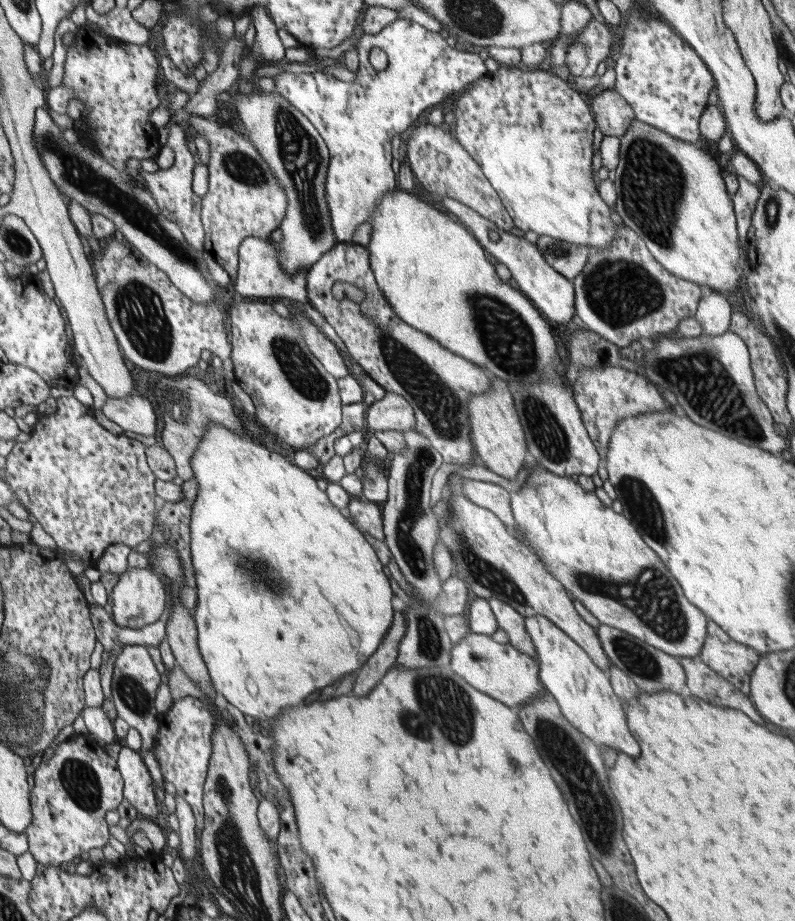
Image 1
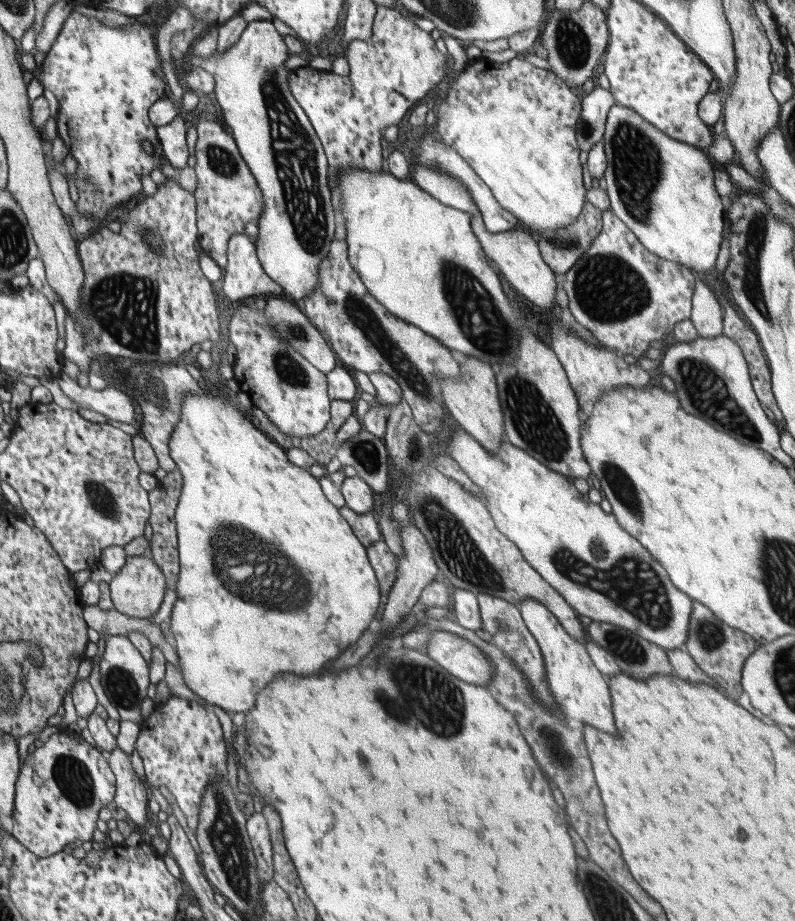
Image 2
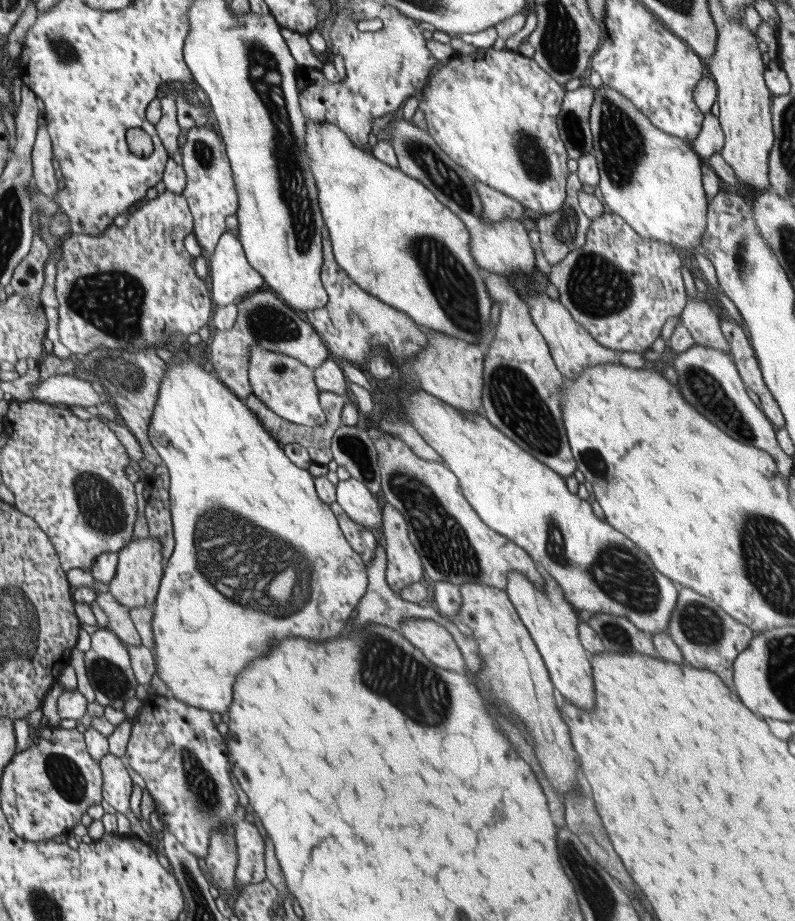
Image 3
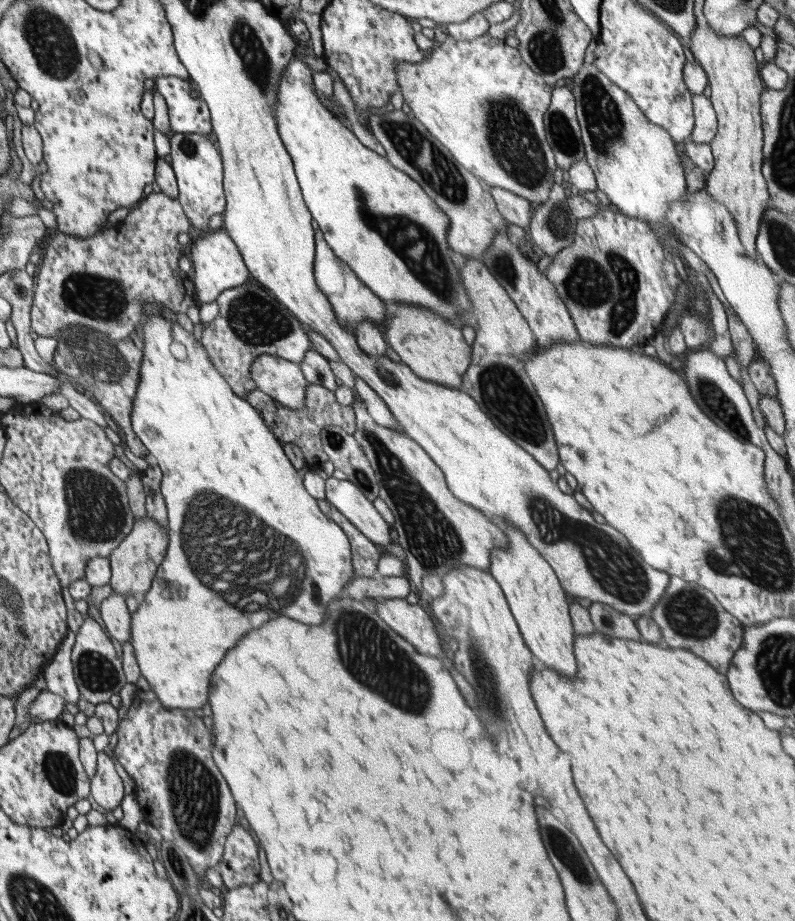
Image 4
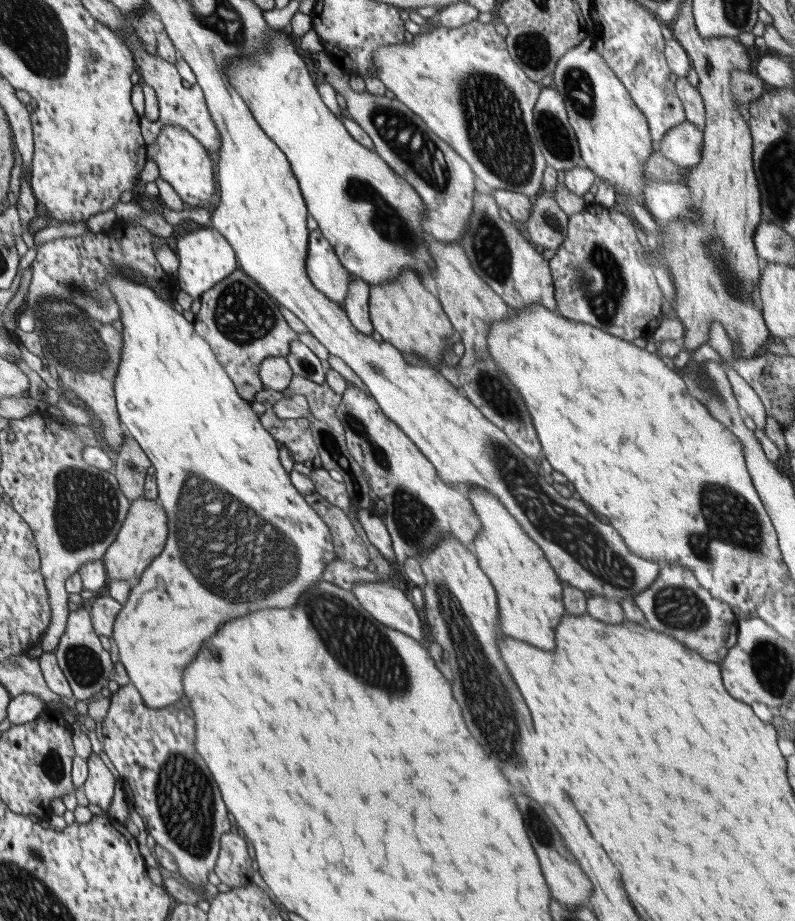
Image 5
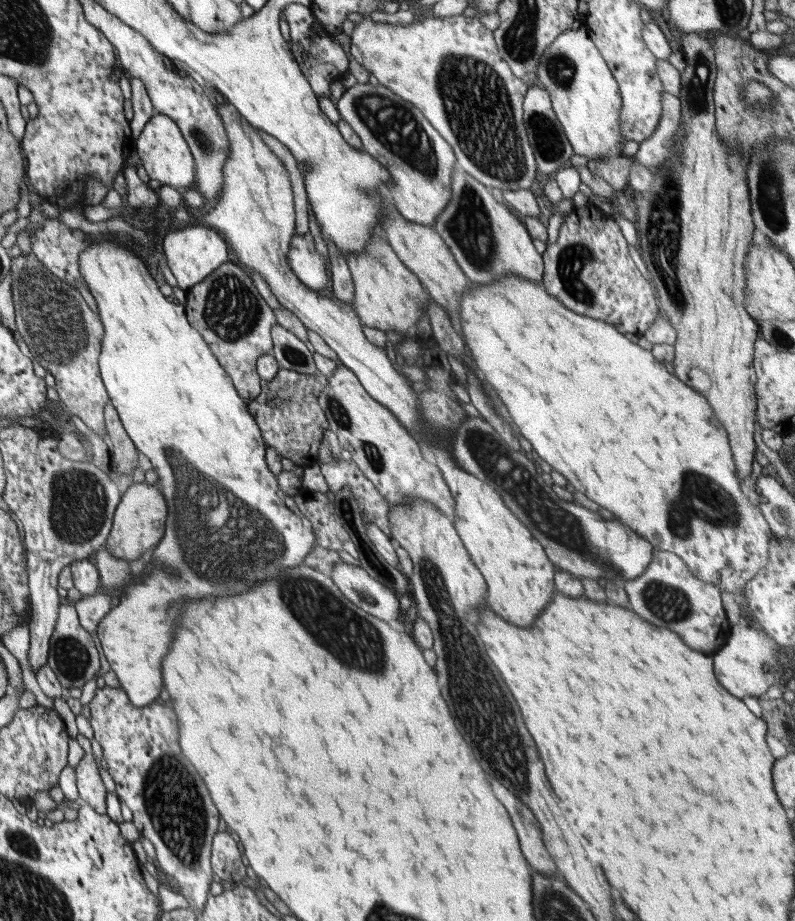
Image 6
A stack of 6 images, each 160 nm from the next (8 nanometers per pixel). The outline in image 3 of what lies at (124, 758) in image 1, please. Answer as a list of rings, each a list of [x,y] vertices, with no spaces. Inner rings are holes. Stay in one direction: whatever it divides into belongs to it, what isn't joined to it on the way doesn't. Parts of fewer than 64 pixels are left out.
[[[106,754],[99,762],[103,774],[103,799],[115,808],[117,812],[126,815],[131,822],[133,836],[140,837],[145,843],[150,842],[150,836],[140,825],[139,818],[130,808],[130,796],[132,796],[133,783],[126,771],[122,760],[113,754]]]

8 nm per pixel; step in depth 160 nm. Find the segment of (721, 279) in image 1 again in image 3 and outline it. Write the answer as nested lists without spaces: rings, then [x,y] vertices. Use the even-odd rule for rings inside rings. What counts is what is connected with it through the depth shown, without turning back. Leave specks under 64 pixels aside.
[[[602,84],[600,89],[594,89],[594,100],[591,106],[589,123],[592,131],[592,154],[596,157],[597,167],[599,168],[599,186],[601,188],[604,202],[606,206],[612,210],[614,214],[621,216],[640,236],[644,238],[651,238],[652,240],[659,240],[664,244],[669,244],[674,248],[680,248],[680,250],[694,250],[696,246],[702,244],[703,234],[707,227],[707,204],[709,203],[709,197],[704,190],[702,182],[702,163],[704,160],[696,155],[696,152],[692,150],[691,144],[684,142],[676,136],[671,136],[667,132],[662,132],[659,128],[656,128],[651,120],[644,116],[643,112],[640,112],[638,108],[635,108],[635,104],[628,100],[625,96],[622,96],[619,92],[616,92],[613,88]]]

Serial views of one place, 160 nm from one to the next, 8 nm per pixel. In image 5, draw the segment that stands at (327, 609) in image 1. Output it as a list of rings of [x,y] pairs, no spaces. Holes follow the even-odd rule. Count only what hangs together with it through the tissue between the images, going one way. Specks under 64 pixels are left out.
[[[109,274],[106,279],[108,288],[116,299],[121,320],[118,322],[123,346],[121,346],[121,361],[115,378],[115,397],[117,411],[121,424],[127,434],[136,439],[140,448],[156,471],[156,486],[158,486],[158,502],[167,515],[168,536],[164,551],[156,557],[134,583],[129,592],[128,600],[119,610],[116,621],[112,625],[113,638],[117,642],[120,659],[128,671],[131,683],[140,691],[144,702],[150,708],[164,708],[170,705],[180,705],[185,696],[183,676],[184,669],[196,658],[205,640],[216,634],[218,626],[228,620],[244,617],[249,612],[260,608],[292,608],[299,601],[301,594],[312,588],[323,578],[325,565],[336,560],[333,536],[329,526],[316,514],[298,489],[292,484],[290,473],[284,470],[280,462],[280,444],[263,427],[259,414],[252,409],[251,402],[244,400],[230,380],[228,373],[215,357],[211,346],[195,331],[193,323],[188,322],[182,313],[178,313],[170,305],[170,300],[154,285],[144,282],[140,277],[133,278],[124,274]]]

